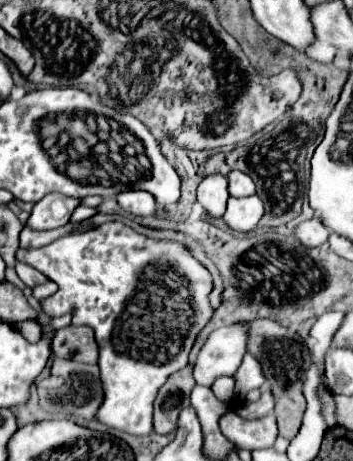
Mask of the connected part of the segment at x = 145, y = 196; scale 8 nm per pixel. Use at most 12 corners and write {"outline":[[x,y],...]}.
{"outline":[[147,191],[117,195],[121,209],[133,215],[153,215],[155,199]]}

